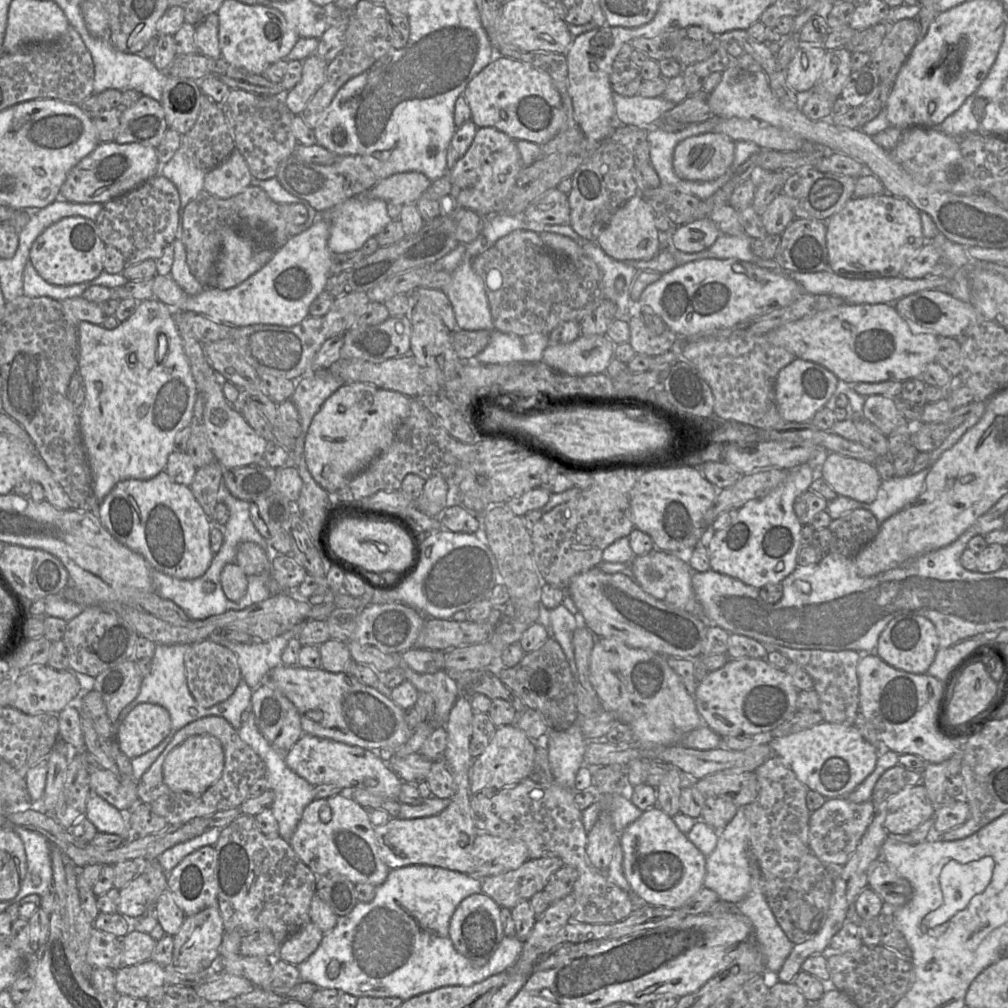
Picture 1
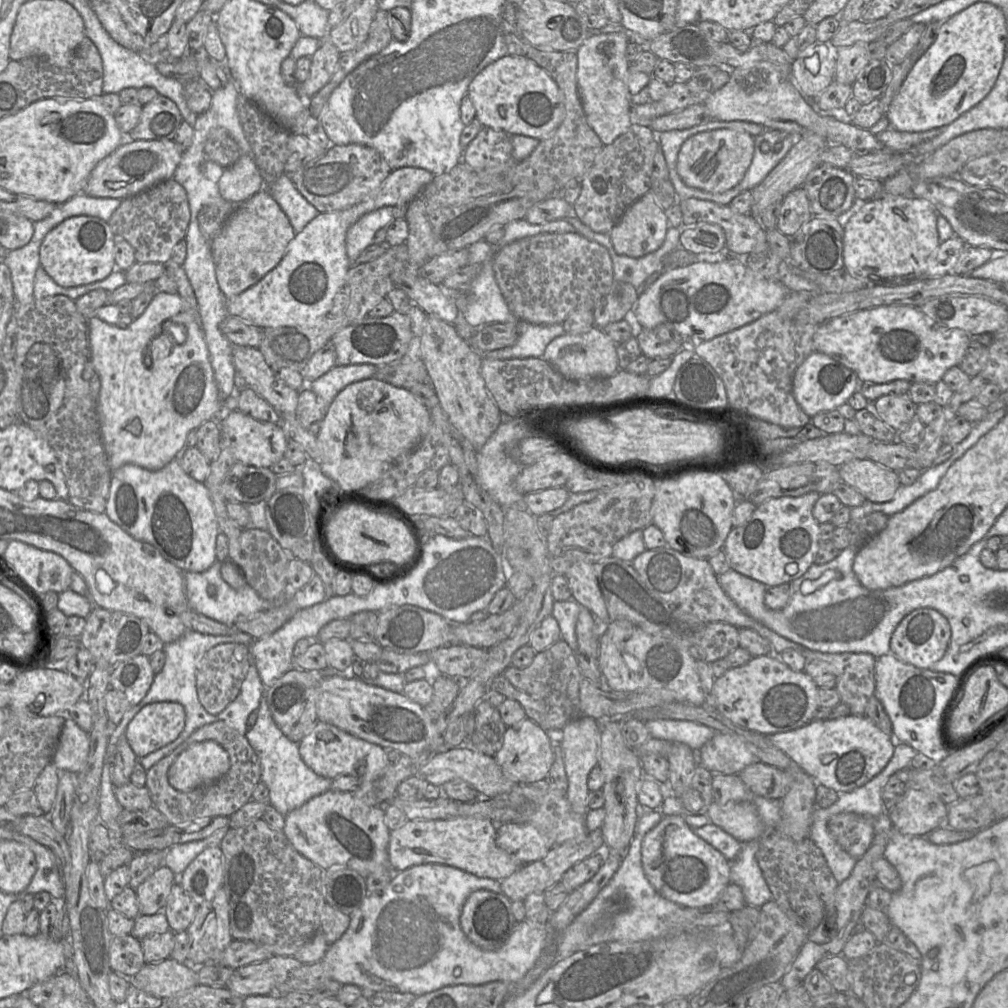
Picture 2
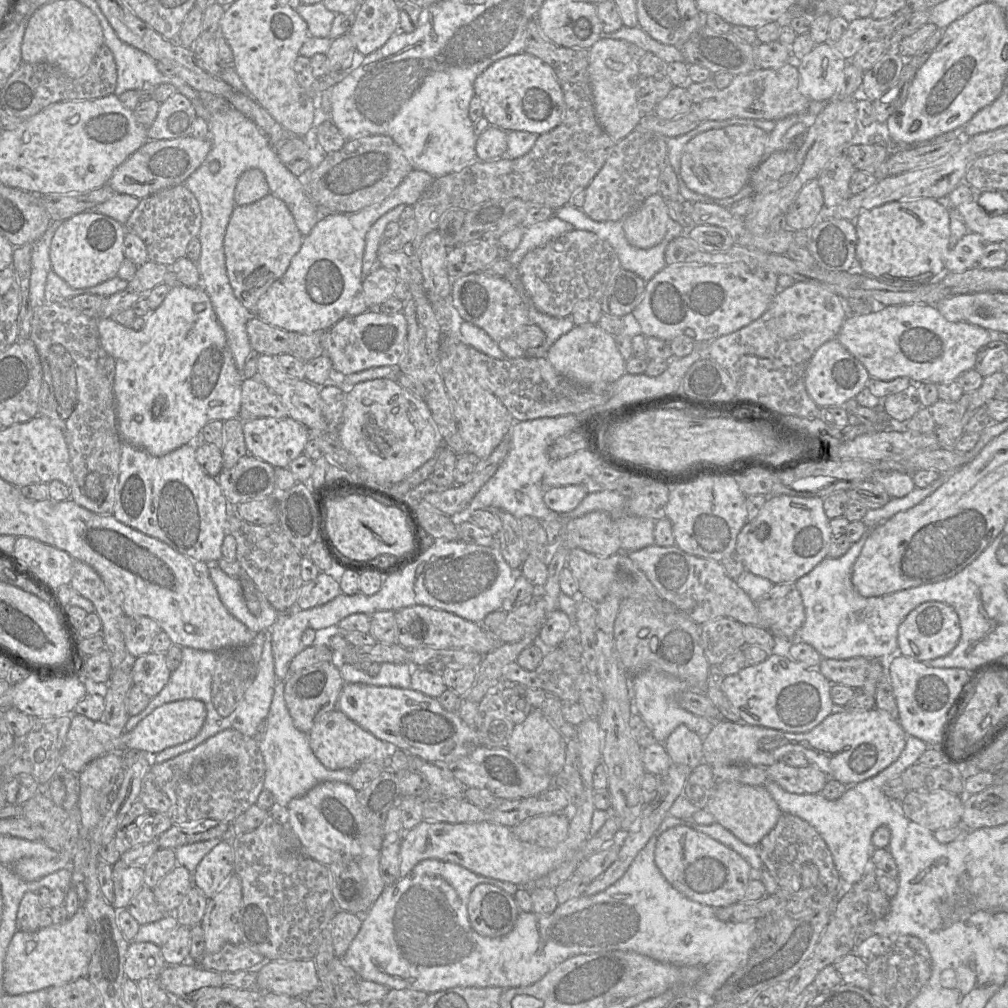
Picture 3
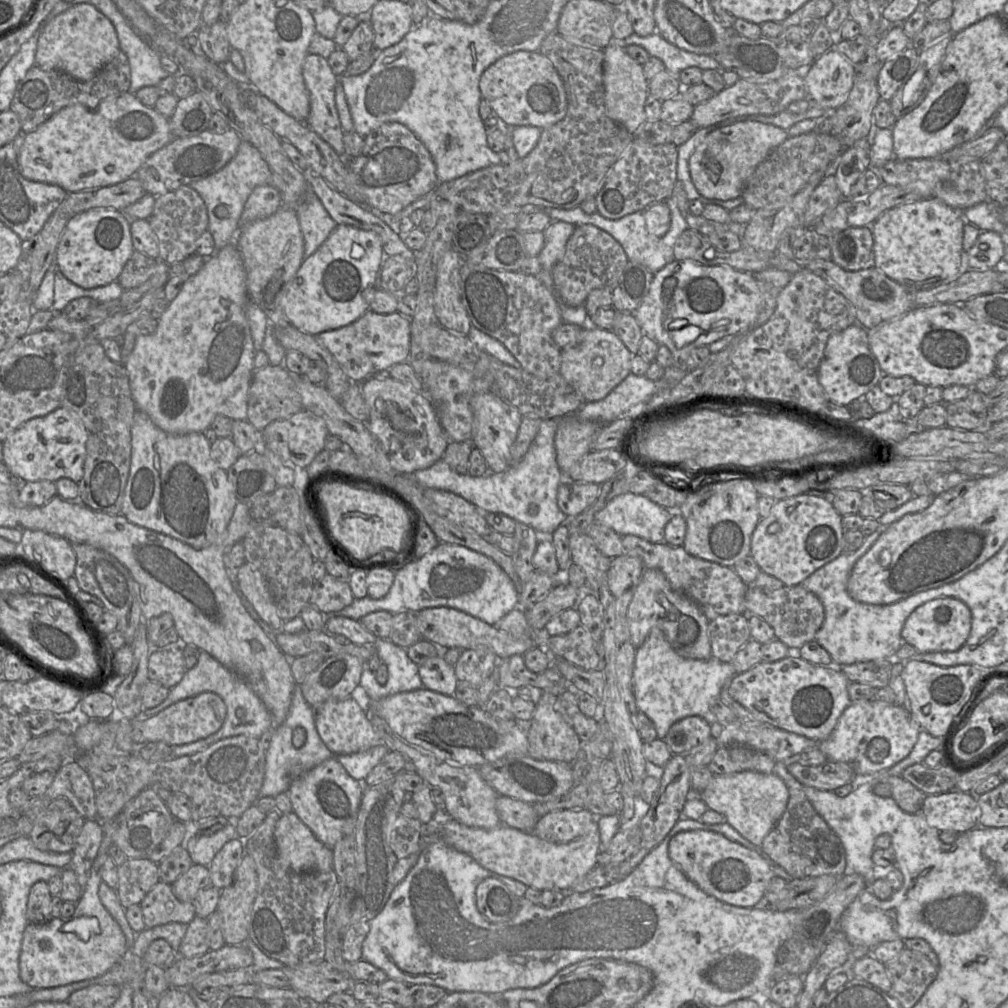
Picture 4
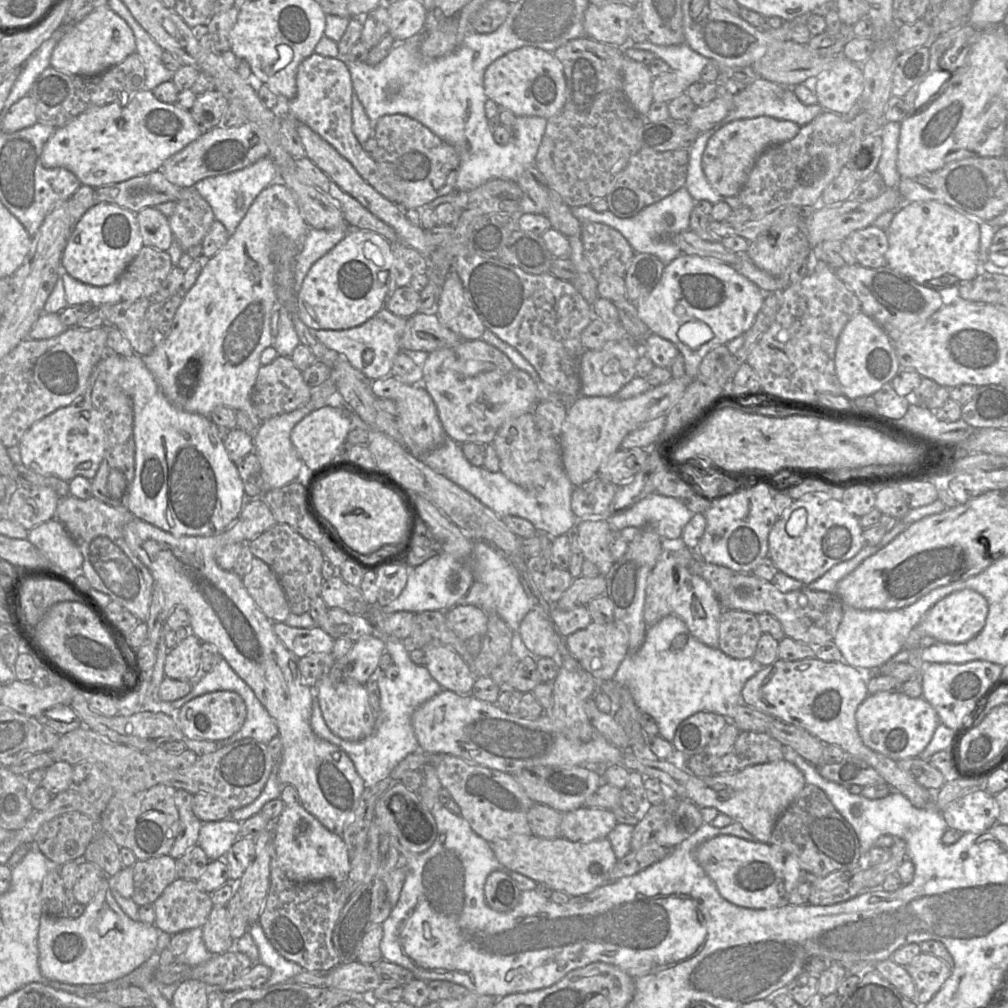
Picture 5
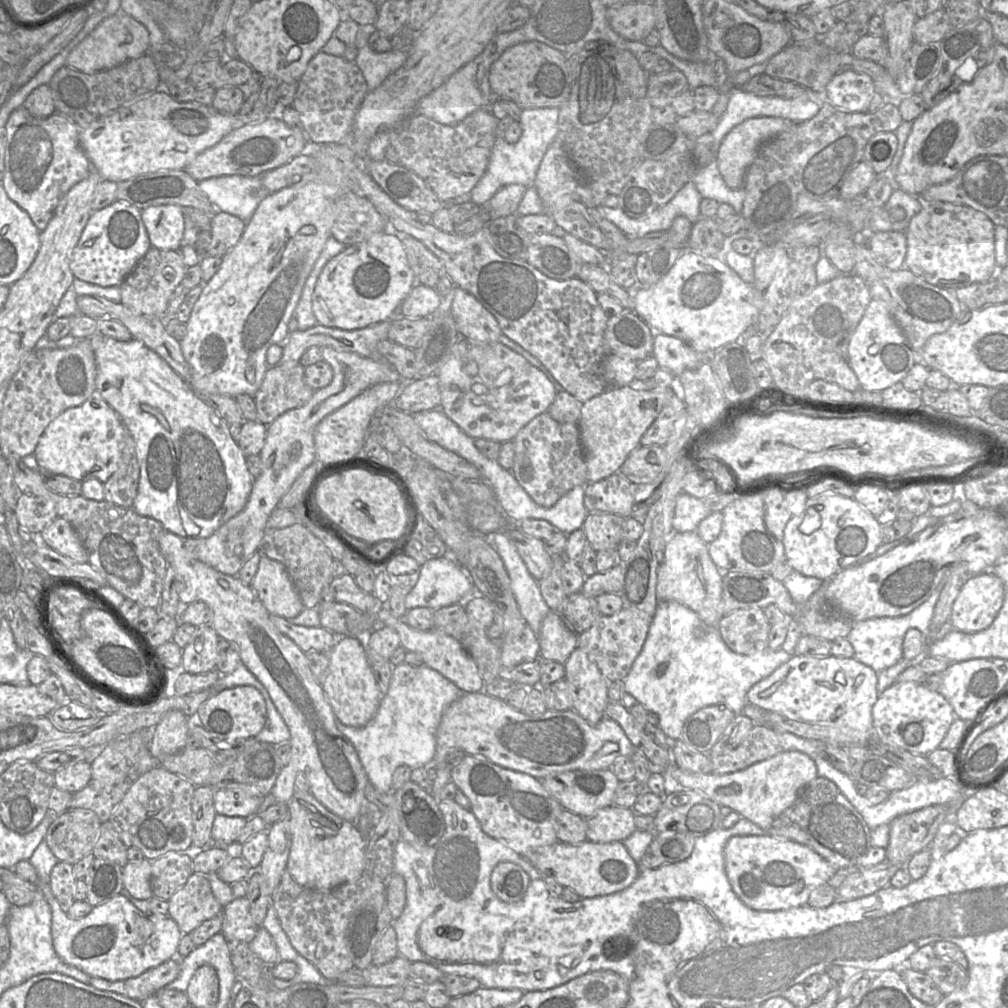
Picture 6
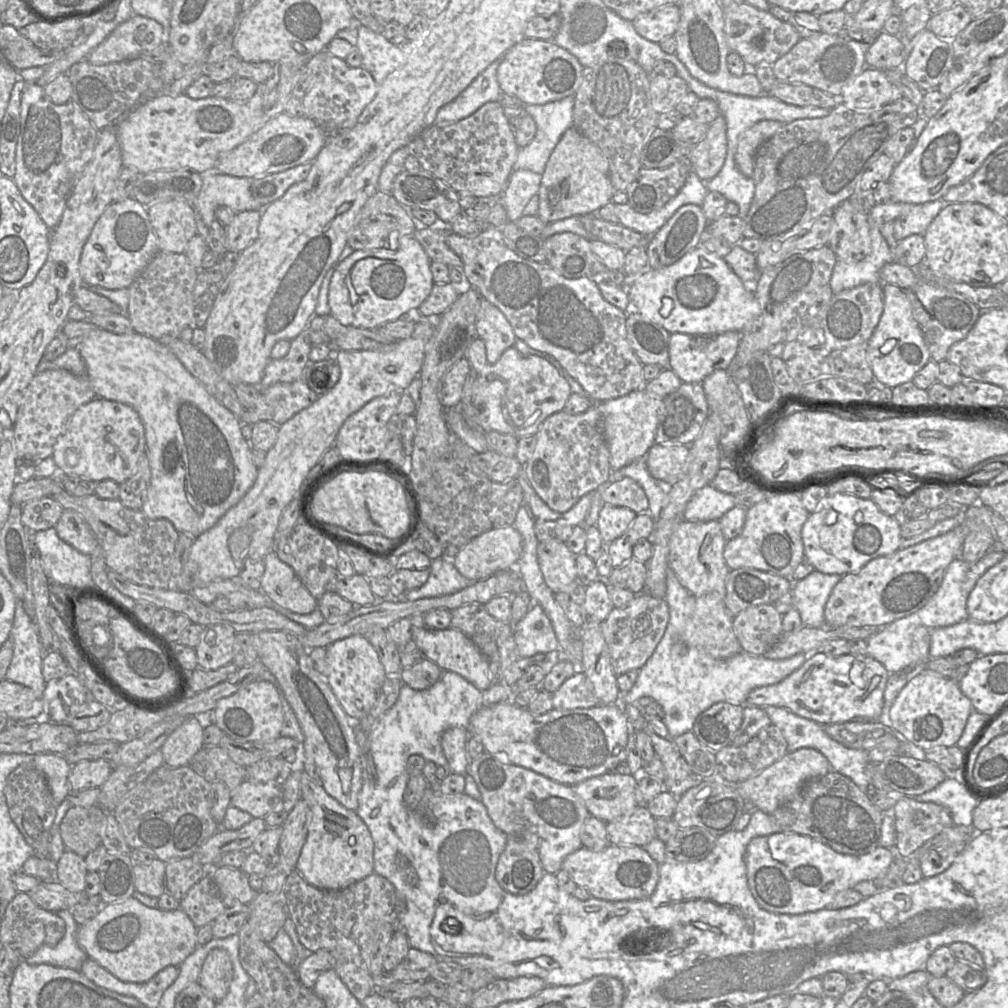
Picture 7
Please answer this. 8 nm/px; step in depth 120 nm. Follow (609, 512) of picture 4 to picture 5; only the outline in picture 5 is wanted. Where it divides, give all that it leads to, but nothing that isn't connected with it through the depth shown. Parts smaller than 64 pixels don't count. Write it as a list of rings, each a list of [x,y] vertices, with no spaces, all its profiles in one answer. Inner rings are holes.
[[[652,493],[628,509],[608,517],[612,529],[652,527],[663,540],[679,539],[693,513],[678,499]]]

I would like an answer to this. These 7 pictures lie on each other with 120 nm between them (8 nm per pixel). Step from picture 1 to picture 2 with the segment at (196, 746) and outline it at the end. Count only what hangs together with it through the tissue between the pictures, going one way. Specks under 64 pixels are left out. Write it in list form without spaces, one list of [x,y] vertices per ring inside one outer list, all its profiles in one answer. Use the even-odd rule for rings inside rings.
[[[216,741],[195,743],[183,751],[168,771],[170,785],[182,792],[212,784],[230,769],[227,751]]]

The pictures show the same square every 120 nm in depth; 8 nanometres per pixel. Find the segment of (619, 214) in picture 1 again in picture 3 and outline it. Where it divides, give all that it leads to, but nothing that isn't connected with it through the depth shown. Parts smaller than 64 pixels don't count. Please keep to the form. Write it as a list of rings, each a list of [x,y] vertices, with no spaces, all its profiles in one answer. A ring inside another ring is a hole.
[[[658,193],[653,194],[623,219],[626,239],[636,248],[652,248],[666,236],[669,220],[667,200]]]

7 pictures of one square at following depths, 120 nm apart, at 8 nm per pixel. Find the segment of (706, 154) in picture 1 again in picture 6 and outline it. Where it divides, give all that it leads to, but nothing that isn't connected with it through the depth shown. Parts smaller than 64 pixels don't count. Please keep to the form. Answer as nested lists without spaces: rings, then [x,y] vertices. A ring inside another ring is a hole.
[[[754,117],[735,126],[721,141],[716,154],[718,169],[726,185],[731,189],[742,188],[746,172],[760,145],[768,139],[790,130],[796,124],[778,117]]]

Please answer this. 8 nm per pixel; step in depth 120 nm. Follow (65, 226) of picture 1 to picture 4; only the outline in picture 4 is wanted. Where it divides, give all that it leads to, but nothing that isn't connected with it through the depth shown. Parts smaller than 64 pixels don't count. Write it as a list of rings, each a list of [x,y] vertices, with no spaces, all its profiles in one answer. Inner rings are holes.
[[[92,208],[71,217],[56,250],[56,268],[76,285],[92,289],[117,281],[134,252],[131,220],[114,208]]]

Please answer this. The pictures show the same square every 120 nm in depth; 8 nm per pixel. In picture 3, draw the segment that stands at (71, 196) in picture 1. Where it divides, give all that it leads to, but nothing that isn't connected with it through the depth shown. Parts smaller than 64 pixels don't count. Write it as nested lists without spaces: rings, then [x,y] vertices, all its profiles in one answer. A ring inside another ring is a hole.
[[[190,136],[149,140],[115,169],[106,185],[114,189],[117,194],[145,198],[163,189],[183,184],[186,178],[204,163],[210,148],[209,140]]]

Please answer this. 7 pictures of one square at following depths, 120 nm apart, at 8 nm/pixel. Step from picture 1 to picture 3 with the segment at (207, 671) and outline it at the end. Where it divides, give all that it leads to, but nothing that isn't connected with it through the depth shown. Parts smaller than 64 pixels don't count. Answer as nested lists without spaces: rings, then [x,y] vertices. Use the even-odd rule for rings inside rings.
[[[261,632],[250,644],[239,644],[217,653],[211,697],[220,716],[227,717],[234,711],[253,682],[263,643],[264,632]]]

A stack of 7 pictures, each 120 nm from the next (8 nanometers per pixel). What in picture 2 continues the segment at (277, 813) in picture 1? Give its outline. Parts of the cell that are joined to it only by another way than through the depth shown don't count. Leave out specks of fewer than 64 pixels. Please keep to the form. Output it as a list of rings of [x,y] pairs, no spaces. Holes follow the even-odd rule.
[[[265,693],[256,711],[257,721],[247,731],[245,737],[259,757],[261,781],[269,789],[270,805],[280,814],[286,816],[311,798],[328,791],[332,779],[317,775],[303,762],[299,754],[298,743],[288,739],[274,722],[266,702]]]

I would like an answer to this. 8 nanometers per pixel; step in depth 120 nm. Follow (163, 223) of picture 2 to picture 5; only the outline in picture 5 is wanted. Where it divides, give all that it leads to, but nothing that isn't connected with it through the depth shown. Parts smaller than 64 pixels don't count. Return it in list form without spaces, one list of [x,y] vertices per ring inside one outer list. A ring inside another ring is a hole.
[[[194,187],[183,188],[173,213],[168,217],[174,240],[180,244],[185,252],[202,242],[214,220],[215,216],[211,206]]]

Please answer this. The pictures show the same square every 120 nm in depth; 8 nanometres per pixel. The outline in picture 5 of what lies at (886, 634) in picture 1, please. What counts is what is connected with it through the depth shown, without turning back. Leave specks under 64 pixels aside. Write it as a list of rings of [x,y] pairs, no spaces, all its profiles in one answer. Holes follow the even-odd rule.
[[[972,589],[955,591],[937,601],[921,618],[925,635],[938,642],[963,643],[975,637],[984,627],[989,606],[984,596]]]

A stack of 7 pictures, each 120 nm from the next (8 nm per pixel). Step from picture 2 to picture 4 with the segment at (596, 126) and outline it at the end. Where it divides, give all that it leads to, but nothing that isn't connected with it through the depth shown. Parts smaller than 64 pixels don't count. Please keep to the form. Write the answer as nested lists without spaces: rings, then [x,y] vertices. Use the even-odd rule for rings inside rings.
[[[612,39],[611,42],[603,49],[604,51],[604,63],[603,63],[603,83],[604,83],[604,90],[605,90],[605,106],[607,115],[613,119],[614,121],[623,125],[633,136],[636,137],[637,132],[642,127],[642,125],[646,122],[646,113],[645,113],[645,101],[648,96],[648,83],[649,80],[645,77],[643,66],[639,64],[636,60],[634,60],[630,55],[627,54],[625,47],[621,47],[615,43],[615,40],[620,39]]]

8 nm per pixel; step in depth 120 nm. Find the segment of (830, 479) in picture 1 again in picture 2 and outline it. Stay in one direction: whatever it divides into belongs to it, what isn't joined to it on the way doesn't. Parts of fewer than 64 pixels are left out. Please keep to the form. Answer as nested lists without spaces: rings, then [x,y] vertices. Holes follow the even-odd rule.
[[[853,459],[838,466],[841,479],[870,502],[890,501],[901,485],[897,471],[870,459]]]

